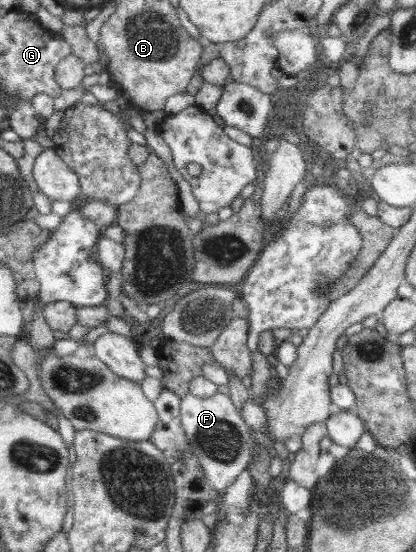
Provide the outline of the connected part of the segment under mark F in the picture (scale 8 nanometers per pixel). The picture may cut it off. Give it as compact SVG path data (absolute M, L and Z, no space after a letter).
M191 392L184 395L180 403L180 420L209 487L219 493L227 490L251 463L251 427L245 424L231 398L221 392L206 398Z

